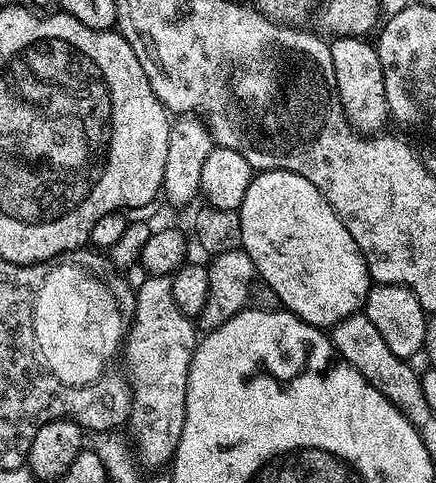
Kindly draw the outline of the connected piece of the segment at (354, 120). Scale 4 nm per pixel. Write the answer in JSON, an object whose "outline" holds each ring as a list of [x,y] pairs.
{"outline":[[[337,37],[330,42],[333,55],[333,75],[339,88],[339,102],[347,116],[347,122],[360,135],[379,135],[389,125],[387,100],[385,99],[385,75],[381,71],[381,59],[374,44],[361,37]]]}

